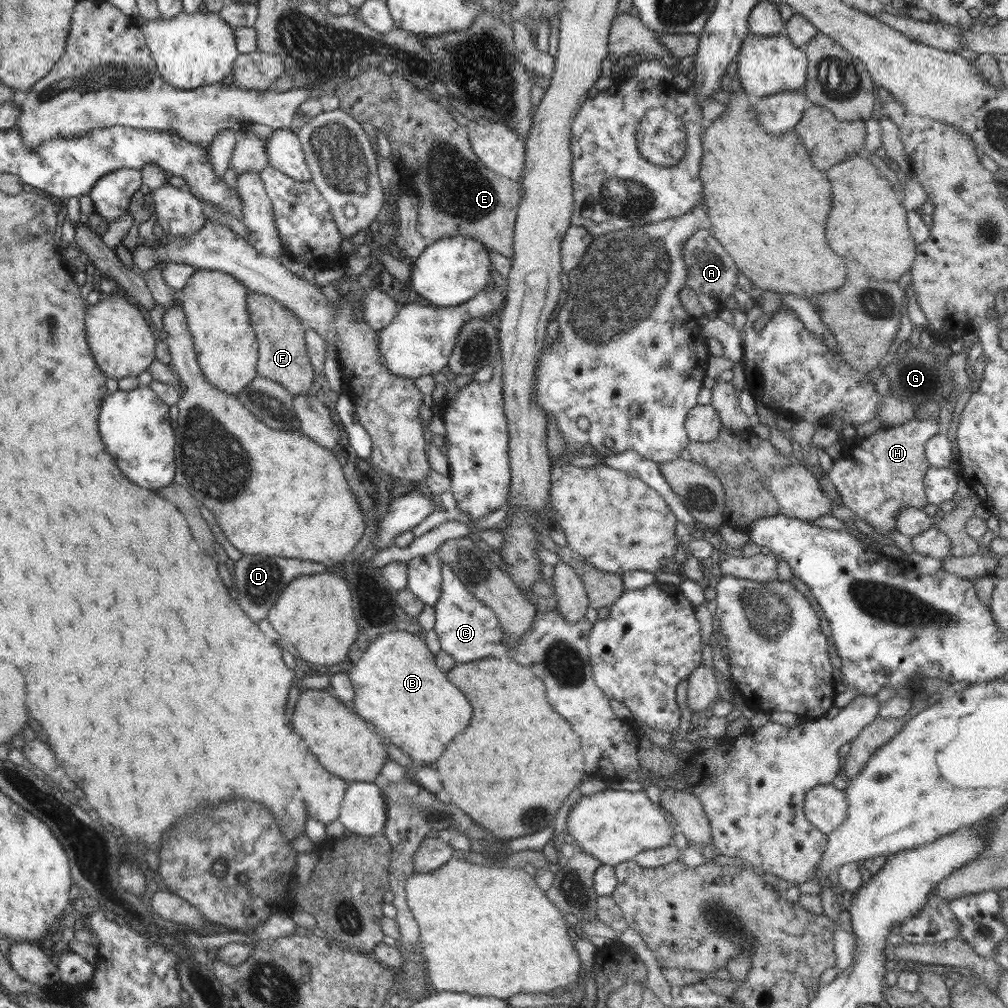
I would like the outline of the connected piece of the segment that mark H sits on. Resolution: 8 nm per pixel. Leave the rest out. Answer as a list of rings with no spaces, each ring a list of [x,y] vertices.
[[[936,417],[925,420],[911,419],[905,425],[878,429],[875,434],[867,435],[867,439],[859,439],[856,446],[848,448],[843,445],[842,456],[833,462],[832,468],[825,477],[830,478],[838,496],[842,498],[842,506],[860,518],[866,518],[868,525],[874,527],[878,534],[888,536],[889,530],[896,529],[896,515],[900,508],[923,509],[928,503],[925,493],[925,474],[931,464],[925,454],[925,445],[932,436],[941,433],[939,420]]]

